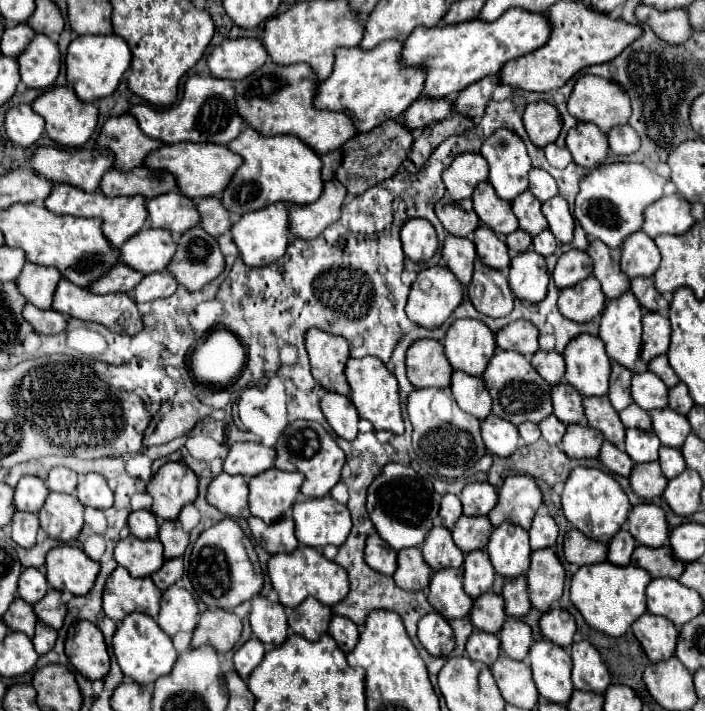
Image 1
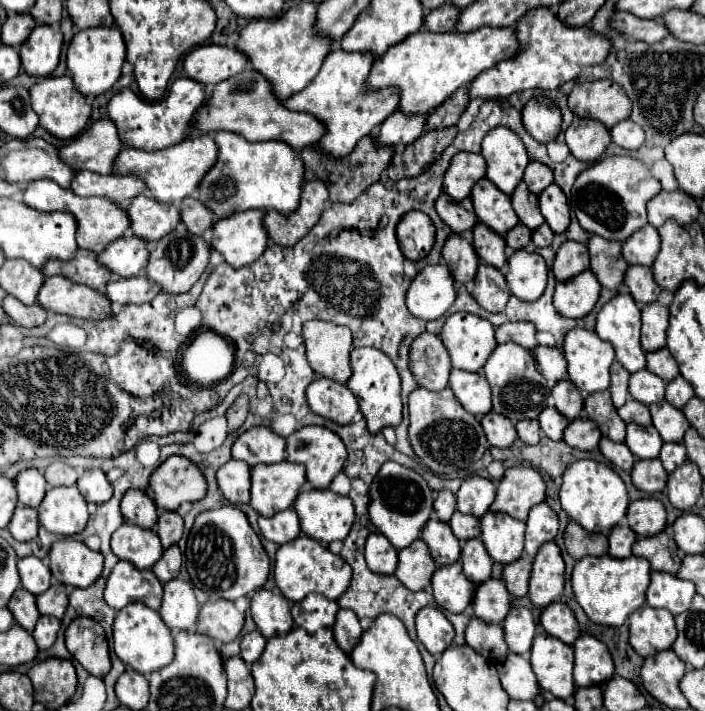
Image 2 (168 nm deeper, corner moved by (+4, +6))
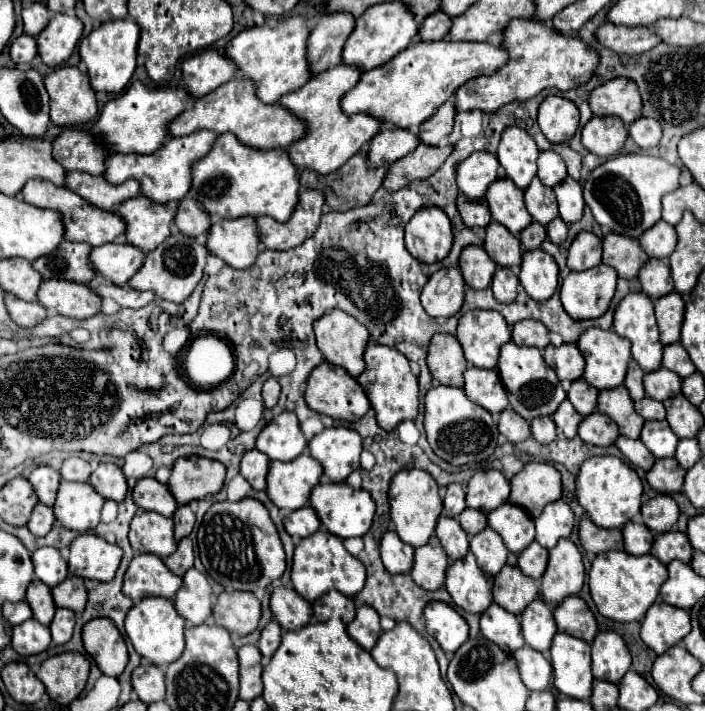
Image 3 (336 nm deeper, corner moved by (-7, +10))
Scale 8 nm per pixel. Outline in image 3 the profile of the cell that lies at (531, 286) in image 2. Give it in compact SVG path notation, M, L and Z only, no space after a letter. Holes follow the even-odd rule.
M542 248L522 254L520 284L534 300L548 300L558 288L558 266Z

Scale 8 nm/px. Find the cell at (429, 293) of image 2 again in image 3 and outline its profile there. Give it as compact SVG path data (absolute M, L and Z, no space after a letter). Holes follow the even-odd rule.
M458 266L440 268L428 278L422 290L422 296L420 296L422 306L432 318L438 318L438 320L450 318L460 310L464 302L464 290L466 290L466 284Z

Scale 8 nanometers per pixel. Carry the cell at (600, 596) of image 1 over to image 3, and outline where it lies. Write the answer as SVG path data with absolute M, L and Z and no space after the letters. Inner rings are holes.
M602 552L594 558L588 572L588 586L598 612L614 622L634 622L644 618L646 610L656 602L660 586L666 582L666 566L652 554L632 556L626 552Z

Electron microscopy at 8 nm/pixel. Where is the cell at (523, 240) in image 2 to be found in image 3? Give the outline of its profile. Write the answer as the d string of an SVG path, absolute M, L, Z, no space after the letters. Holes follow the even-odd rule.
M532 222L520 232L520 242L524 250L536 250L544 240L546 240L546 228L538 222Z

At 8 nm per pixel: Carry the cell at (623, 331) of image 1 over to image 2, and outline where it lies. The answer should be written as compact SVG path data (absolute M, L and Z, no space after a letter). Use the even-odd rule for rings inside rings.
M619 292L611 298L597 316L595 332L615 348L617 360L633 374L645 368L645 350L639 342L641 312L629 292Z

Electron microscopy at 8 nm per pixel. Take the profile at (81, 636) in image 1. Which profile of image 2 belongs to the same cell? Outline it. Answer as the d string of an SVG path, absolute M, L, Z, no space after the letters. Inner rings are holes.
M75 618L65 632L65 644L89 674L105 678L111 670L109 646L99 622L93 622L91 618Z

